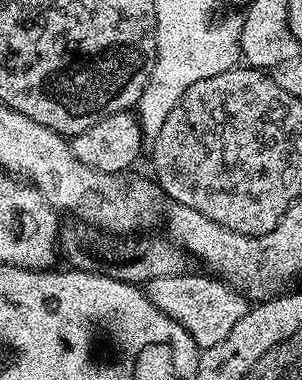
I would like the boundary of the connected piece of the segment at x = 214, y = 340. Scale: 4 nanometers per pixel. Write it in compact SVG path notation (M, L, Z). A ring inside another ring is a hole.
M208 274L192 275L154 278L146 286L146 291L150 302L154 302L158 310L174 318L174 322L181 324L194 338L197 348L203 350L210 346L218 346L218 342L222 342L222 338L226 338L230 330L234 330L235 324L242 322L242 318L248 313L250 301L243 292L219 278Z

